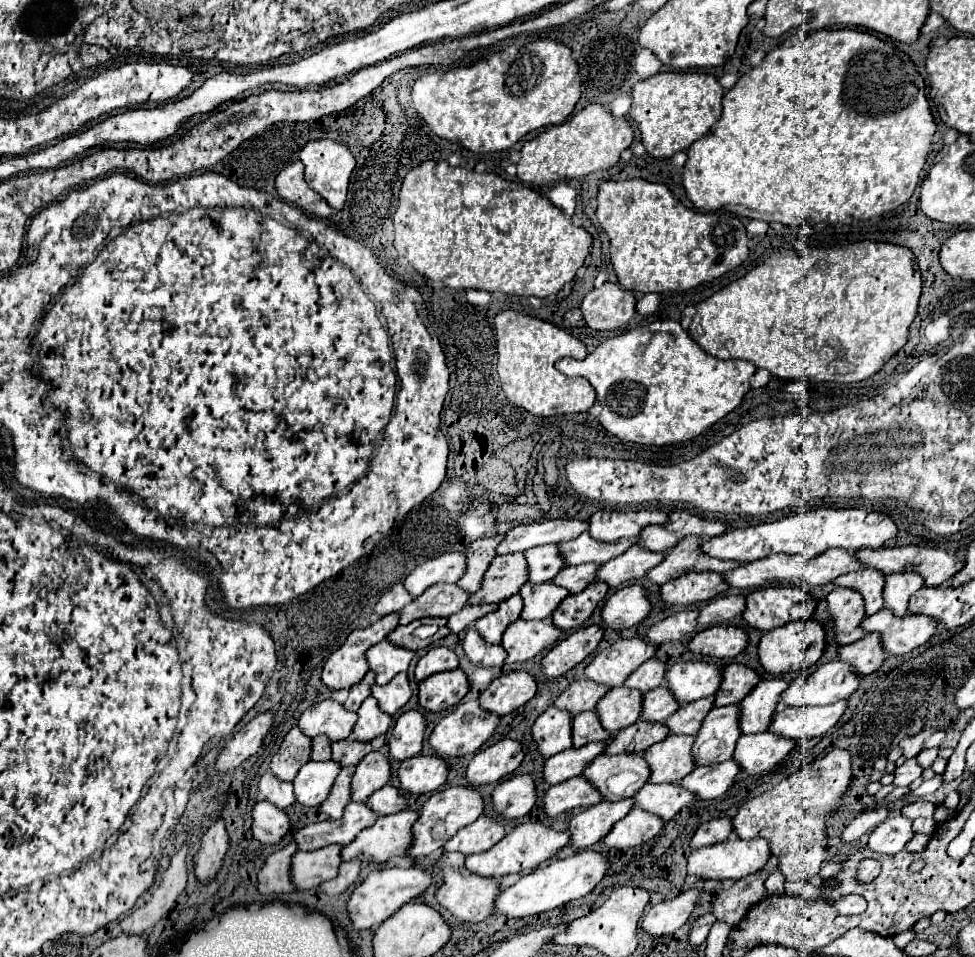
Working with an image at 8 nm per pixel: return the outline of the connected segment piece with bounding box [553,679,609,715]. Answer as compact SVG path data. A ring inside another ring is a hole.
M581 679L581 681L575 681L573 685L569 685L567 691L563 691L555 699L553 707L565 709L571 715L579 715L579 713L595 709L597 701L607 693L607 689L609 687L605 687L605 685L597 685L589 679Z

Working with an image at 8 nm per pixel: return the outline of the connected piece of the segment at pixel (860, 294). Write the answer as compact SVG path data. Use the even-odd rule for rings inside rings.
M857 241L841 247L833 247L831 250L815 249L815 252L798 253L796 251L783 251L769 257L765 263L751 269L745 277L733 281L725 289L717 291L709 299L697 303L697 313L689 325L689 335L713 357L718 359L747 359L755 363L755 367L767 369L771 375L775 375L785 381L839 381L839 383L855 383L863 381L871 375L875 375L905 343L907 343L907 331L917 315L917 305L921 297L921 275L917 267L915 255L901 245L883 243L883 241Z

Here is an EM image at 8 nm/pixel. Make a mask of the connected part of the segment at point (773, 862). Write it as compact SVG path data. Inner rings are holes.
M769 857L769 861L759 873L743 877L735 881L731 889L721 891L713 901L713 915L717 917L717 923L723 921L727 925L735 925L737 921L741 921L741 913L749 909L749 903L767 897L763 883L769 877L769 873L773 873L775 869L777 869L777 859Z

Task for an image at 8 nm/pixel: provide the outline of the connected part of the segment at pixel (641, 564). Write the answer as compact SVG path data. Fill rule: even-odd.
M633 545L623 555L601 565L595 573L595 579L607 583L609 587L619 587L627 581L641 579L651 567L661 563L661 557L663 553L651 553L651 551L639 549L639 545Z

